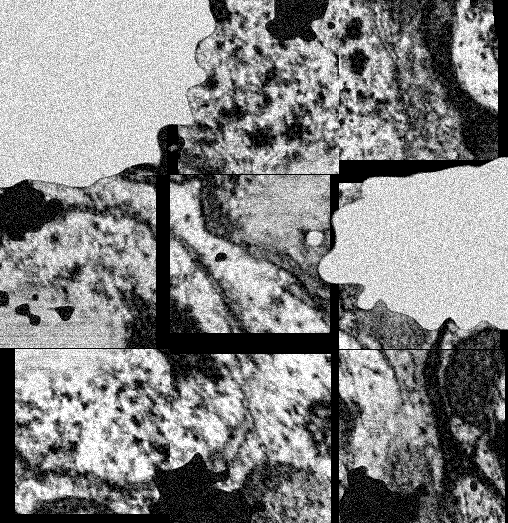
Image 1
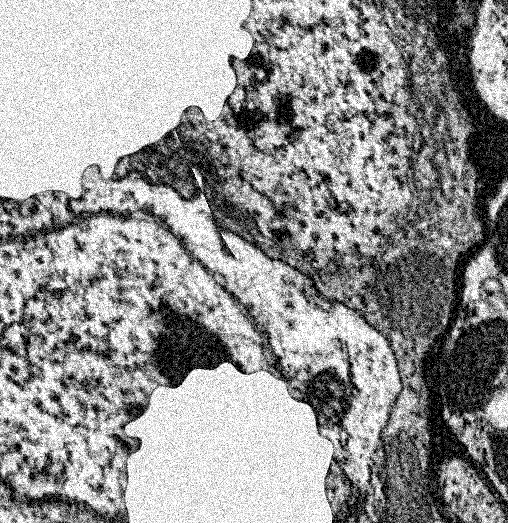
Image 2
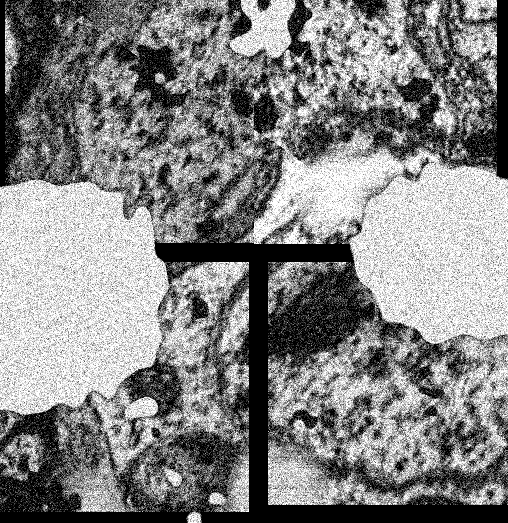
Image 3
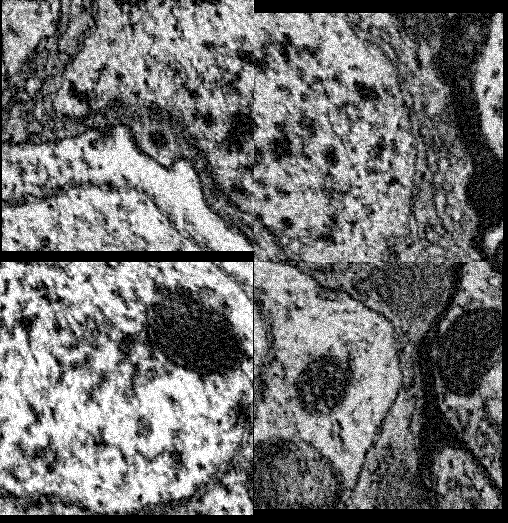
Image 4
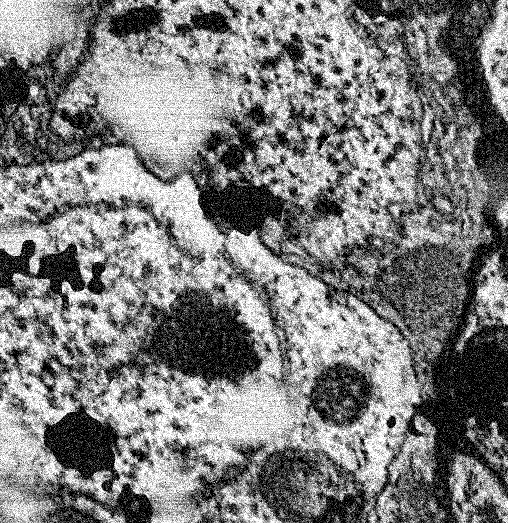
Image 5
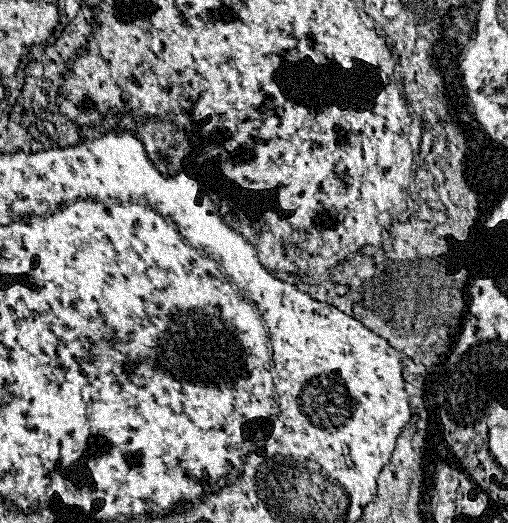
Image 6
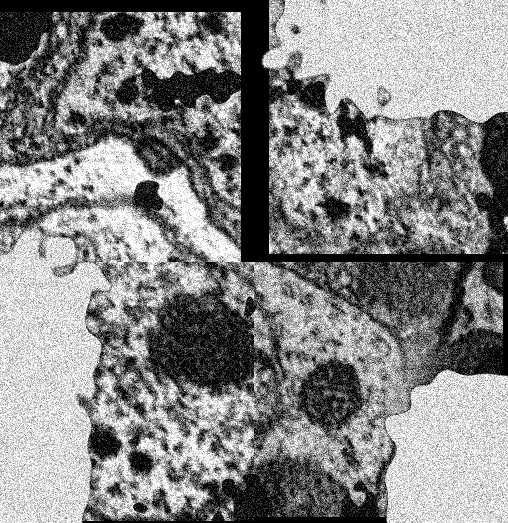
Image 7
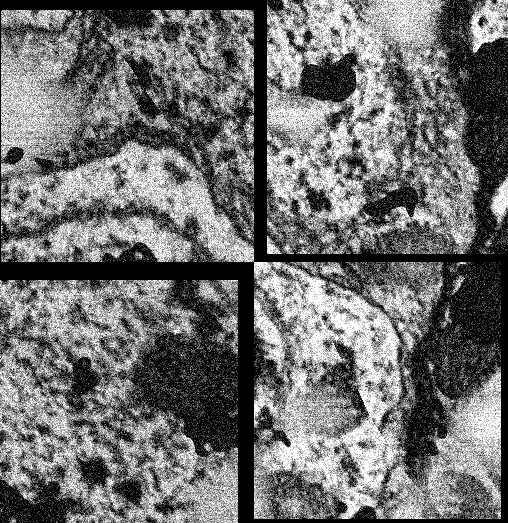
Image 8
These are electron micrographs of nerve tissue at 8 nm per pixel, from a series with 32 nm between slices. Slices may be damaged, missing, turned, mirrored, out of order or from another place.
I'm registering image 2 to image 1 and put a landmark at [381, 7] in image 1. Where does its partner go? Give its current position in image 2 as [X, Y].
[393, 6]

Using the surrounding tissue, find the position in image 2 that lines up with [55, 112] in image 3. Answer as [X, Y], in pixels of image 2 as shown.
[431, 118]

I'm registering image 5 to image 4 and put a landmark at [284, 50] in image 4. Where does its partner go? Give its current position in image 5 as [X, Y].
[293, 49]

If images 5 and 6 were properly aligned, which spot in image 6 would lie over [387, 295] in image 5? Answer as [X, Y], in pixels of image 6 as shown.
[373, 308]

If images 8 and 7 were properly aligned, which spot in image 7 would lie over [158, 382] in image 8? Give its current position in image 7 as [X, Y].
[172, 345]

